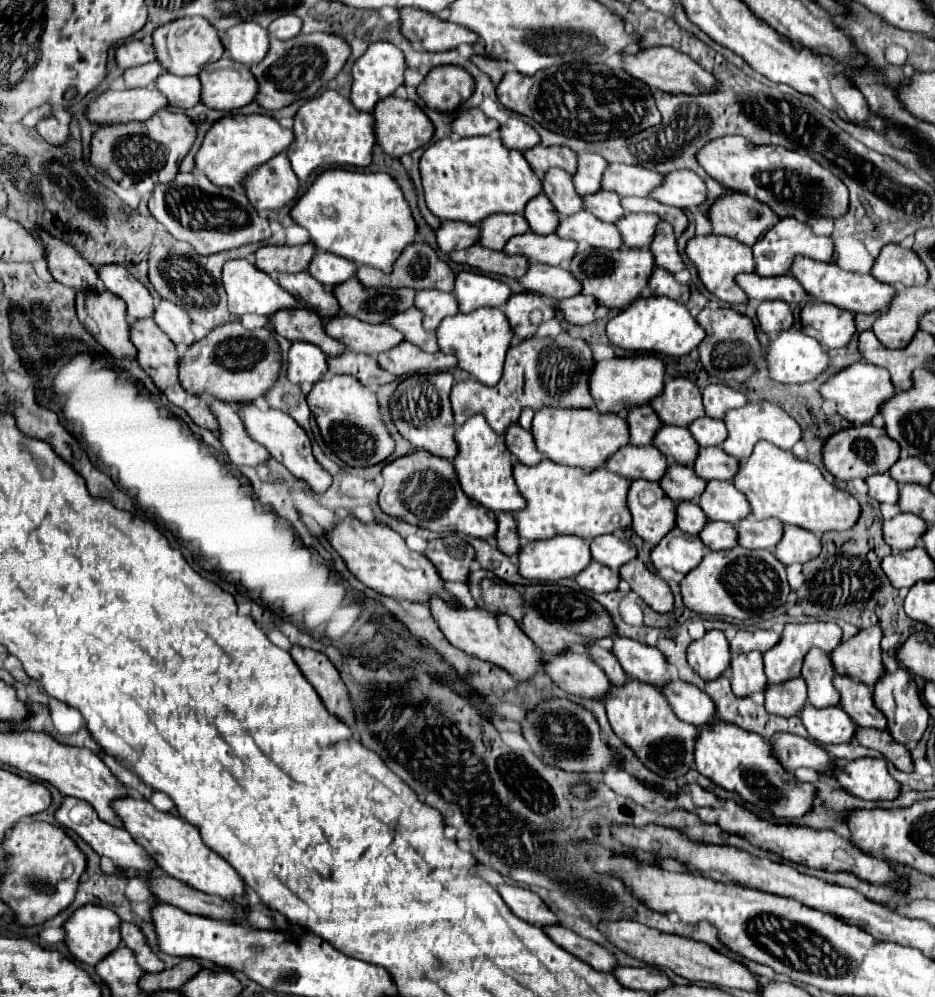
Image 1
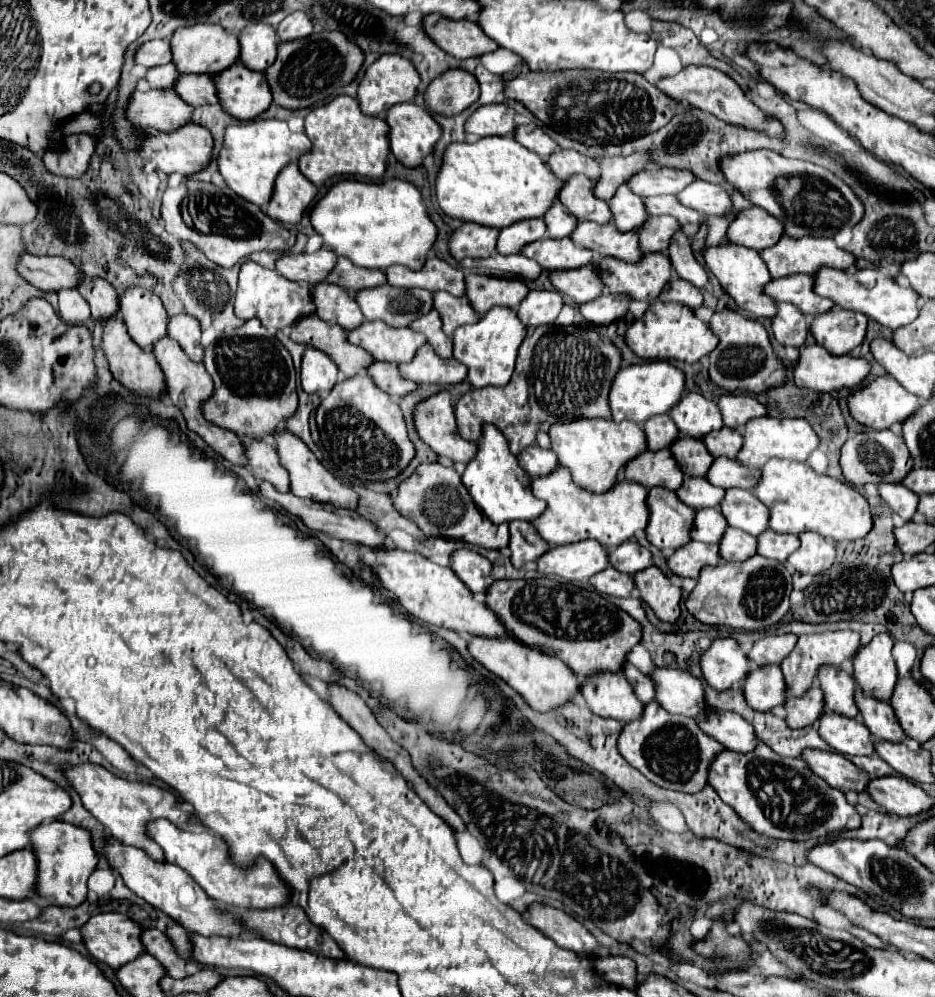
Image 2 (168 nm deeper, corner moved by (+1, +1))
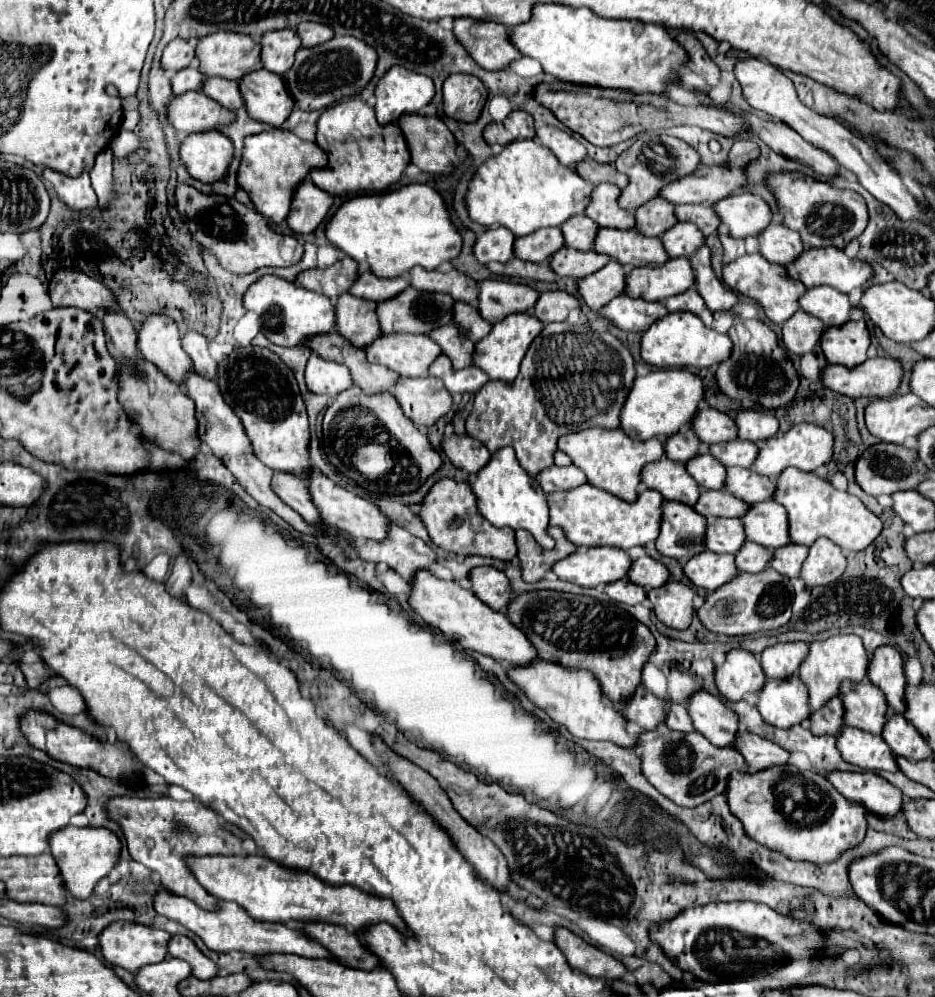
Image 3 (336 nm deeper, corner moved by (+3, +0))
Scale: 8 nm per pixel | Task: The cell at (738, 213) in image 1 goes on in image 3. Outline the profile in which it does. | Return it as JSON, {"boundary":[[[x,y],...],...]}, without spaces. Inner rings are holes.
{"boundary":[[[774,222],[768,224],[768,230],[764,230],[764,234],[756,234],[756,240],[760,244],[760,254],[780,266],[792,262],[804,250],[800,236],[794,230],[788,230],[786,226]]]}

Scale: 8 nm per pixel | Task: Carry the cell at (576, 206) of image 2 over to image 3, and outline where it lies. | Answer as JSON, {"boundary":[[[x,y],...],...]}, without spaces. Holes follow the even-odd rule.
{"boundary":[[[614,184],[594,186],[590,204],[584,208],[584,216],[592,218],[598,226],[610,226],[620,230],[634,228],[634,216],[616,204],[618,194],[620,188]]]}

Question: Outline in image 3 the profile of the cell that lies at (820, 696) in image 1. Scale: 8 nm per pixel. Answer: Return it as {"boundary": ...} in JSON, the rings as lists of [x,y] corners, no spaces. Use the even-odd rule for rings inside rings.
{"boundary":[[[844,682],[844,694],[840,694],[844,704],[844,724],[860,728],[870,734],[880,734],[884,726],[884,716],[888,712],[888,704],[884,694],[870,682]]]}

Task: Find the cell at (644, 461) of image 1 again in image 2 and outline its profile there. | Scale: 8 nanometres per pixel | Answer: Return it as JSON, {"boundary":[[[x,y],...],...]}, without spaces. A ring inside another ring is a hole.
{"boundary":[[[670,449],[662,451],[646,451],[638,459],[630,461],[624,469],[624,477],[628,481],[636,481],[640,485],[652,487],[664,487],[664,489],[680,489],[684,481],[682,469],[678,469],[678,463],[674,461],[674,455]]]}

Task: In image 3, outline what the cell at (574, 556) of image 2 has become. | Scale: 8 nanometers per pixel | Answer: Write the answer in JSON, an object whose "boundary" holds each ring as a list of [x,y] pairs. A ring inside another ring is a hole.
{"boundary":[[[596,546],[578,548],[568,558],[562,558],[552,566],[552,572],[560,580],[568,580],[578,586],[596,588],[620,578],[626,578],[630,568],[630,556],[618,548]]]}

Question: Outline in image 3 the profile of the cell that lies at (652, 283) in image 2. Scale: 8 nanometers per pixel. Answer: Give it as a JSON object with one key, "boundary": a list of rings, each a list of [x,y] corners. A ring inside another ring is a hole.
{"boundary":[[[670,258],[664,266],[634,268],[626,274],[626,294],[644,300],[664,300],[694,286],[690,262],[686,258]]]}

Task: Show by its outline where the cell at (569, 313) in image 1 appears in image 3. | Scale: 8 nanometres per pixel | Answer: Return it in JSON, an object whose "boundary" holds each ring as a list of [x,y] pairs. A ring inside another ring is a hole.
{"boundary":[[[626,294],[612,298],[612,302],[604,304],[598,310],[598,316],[628,332],[644,332],[656,318],[662,318],[664,314],[666,308],[660,302],[646,302],[642,298],[630,298]]]}

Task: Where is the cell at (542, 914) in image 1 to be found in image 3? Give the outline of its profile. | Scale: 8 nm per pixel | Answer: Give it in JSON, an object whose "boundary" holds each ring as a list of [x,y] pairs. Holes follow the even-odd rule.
{"boundary":[[[556,926],[554,942],[566,954],[568,964],[588,976],[604,978],[604,980],[618,980],[624,976],[624,966],[612,954],[600,950],[598,946],[586,942],[578,934],[568,928]]]}

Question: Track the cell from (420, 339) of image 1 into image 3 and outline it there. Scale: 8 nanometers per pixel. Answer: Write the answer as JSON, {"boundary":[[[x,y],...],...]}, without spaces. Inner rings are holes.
{"boundary":[[[440,326],[436,330],[432,330],[432,334],[428,334],[442,350],[444,354],[450,358],[452,366],[458,368],[466,368],[472,364],[472,350],[474,350],[474,342],[468,340],[456,326]]]}

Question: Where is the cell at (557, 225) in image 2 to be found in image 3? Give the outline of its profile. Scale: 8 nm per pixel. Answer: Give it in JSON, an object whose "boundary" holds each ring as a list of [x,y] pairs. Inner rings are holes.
{"boundary":[[[576,214],[576,218],[570,218],[568,222],[564,222],[562,234],[564,234],[564,244],[568,248],[576,248],[576,250],[590,250],[598,224],[592,222],[590,218],[586,218],[584,214]]]}

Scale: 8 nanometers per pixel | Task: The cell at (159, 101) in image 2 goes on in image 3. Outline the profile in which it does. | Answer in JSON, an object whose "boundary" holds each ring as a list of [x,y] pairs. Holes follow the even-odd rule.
{"boundary":[[[186,92],[168,102],[168,122],[182,136],[216,130],[218,126],[228,124],[232,118],[234,114],[230,110],[222,108],[202,92]]]}

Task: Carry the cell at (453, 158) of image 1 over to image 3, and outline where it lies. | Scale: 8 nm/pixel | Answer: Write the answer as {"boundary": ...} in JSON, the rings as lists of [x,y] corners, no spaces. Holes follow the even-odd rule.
{"boundary":[[[516,140],[496,156],[486,158],[468,184],[464,206],[468,216],[482,226],[504,226],[516,236],[526,236],[540,228],[560,226],[570,216],[580,214],[588,204],[592,186],[572,168],[560,164],[554,154],[534,140]]]}

